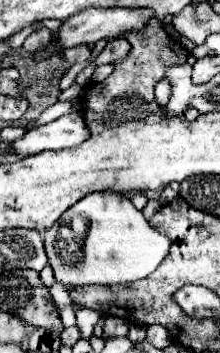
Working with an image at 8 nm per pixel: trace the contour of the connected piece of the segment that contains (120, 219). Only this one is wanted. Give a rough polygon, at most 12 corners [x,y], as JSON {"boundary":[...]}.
{"boundary":[[86,195],[44,233],[62,285],[134,283],[172,241],[126,195]]}

